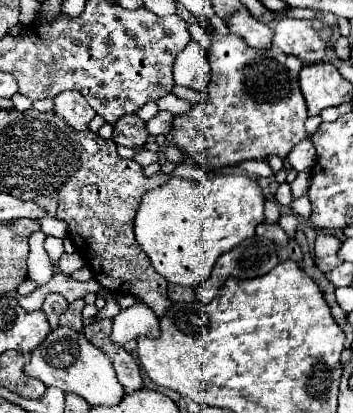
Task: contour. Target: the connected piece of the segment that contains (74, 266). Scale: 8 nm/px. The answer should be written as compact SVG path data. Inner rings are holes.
M64 254L58 260L58 268L62 274L72 274L74 270L78 270L80 266L84 266L84 260L78 254Z

